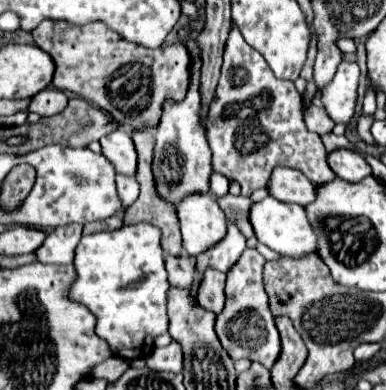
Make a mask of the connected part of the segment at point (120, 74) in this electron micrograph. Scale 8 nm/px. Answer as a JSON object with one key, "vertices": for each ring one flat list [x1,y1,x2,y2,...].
{"vertices":[[44,20,44,24,32,30,32,38,34,44,46,50,56,62,54,88,70,90,98,104,116,122,128,124,132,130,144,128,144,124,156,126,160,104,164,104,168,96,184,96,184,88,188,88,190,54,184,44,164,44,162,48,150,50,120,40,116,32,100,22,76,28,56,20]]}

